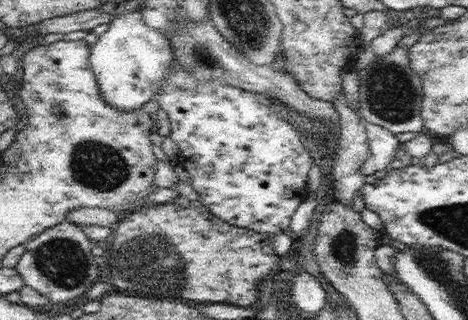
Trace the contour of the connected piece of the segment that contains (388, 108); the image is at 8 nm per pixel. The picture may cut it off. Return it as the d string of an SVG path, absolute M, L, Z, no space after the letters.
M398 48L385 57L377 57L367 69L357 72L359 81L359 112L363 120L378 124L393 134L423 132L421 116L423 86L419 75L409 65L409 50Z

